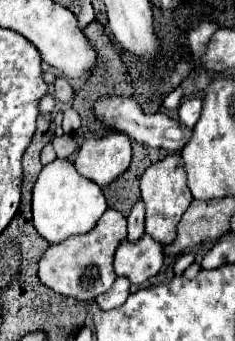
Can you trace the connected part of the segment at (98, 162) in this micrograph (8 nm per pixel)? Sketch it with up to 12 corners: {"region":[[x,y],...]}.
{"region":[[122,133],[88,139],[78,173],[110,185],[130,165]]}

